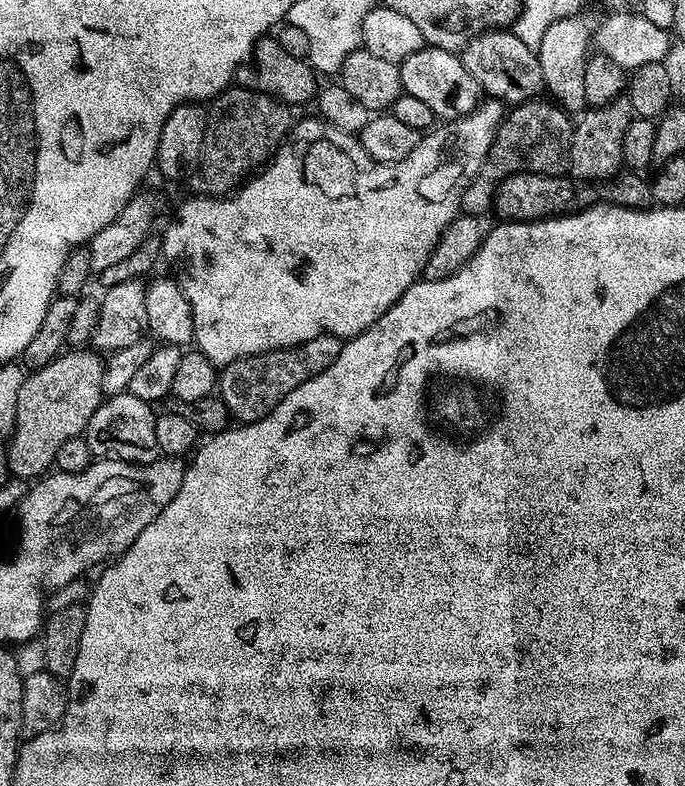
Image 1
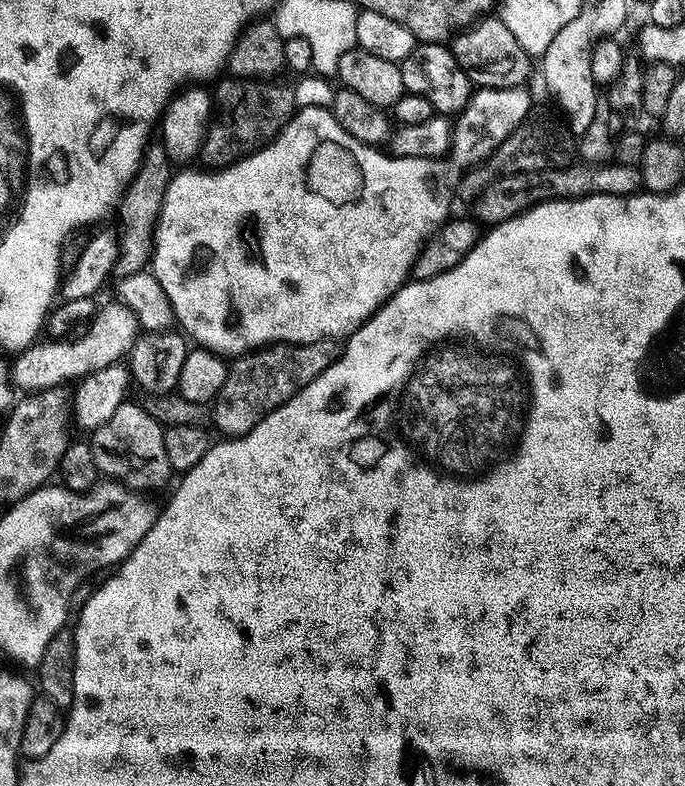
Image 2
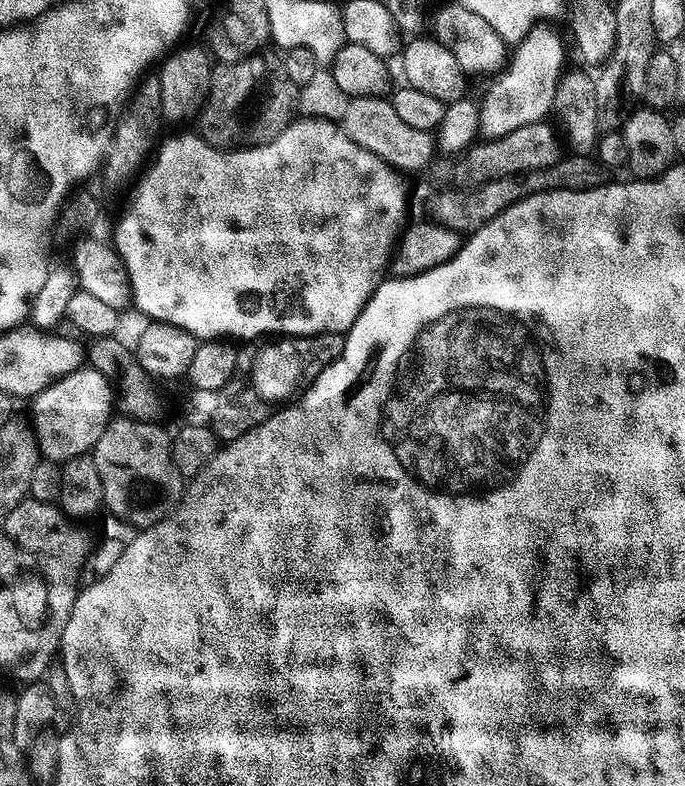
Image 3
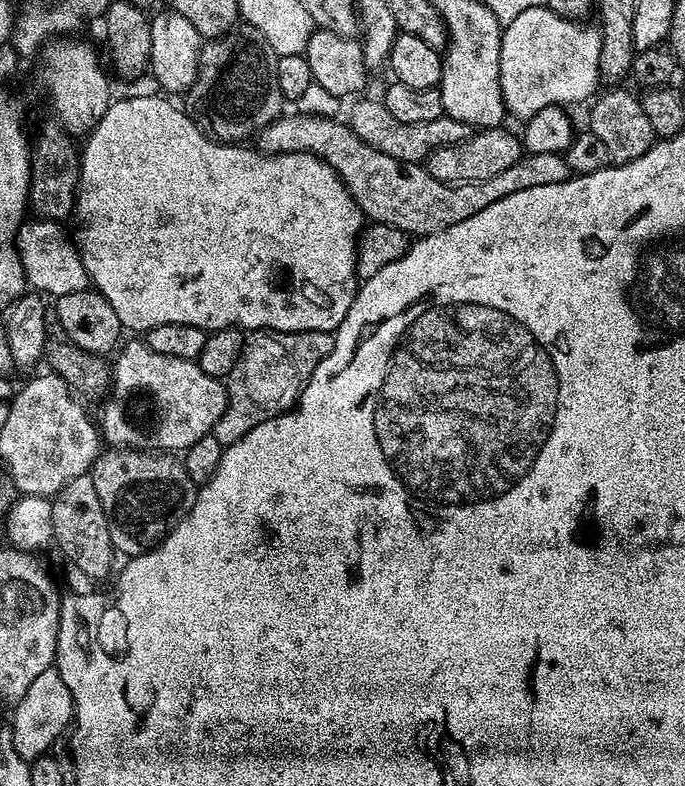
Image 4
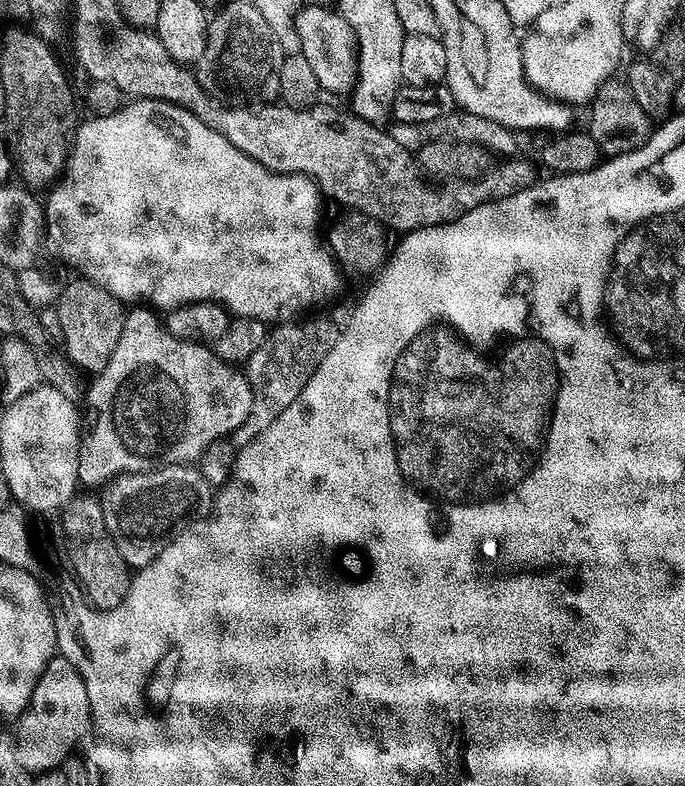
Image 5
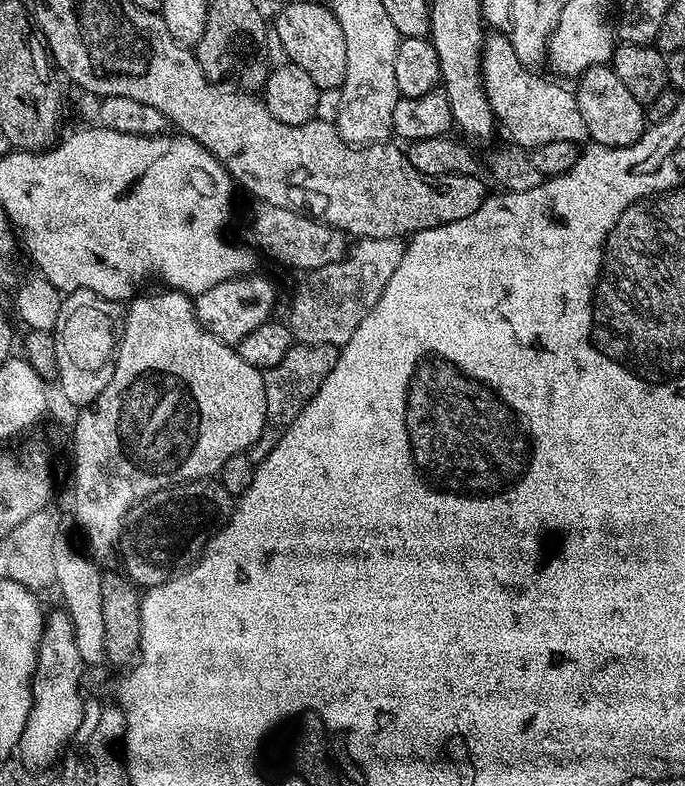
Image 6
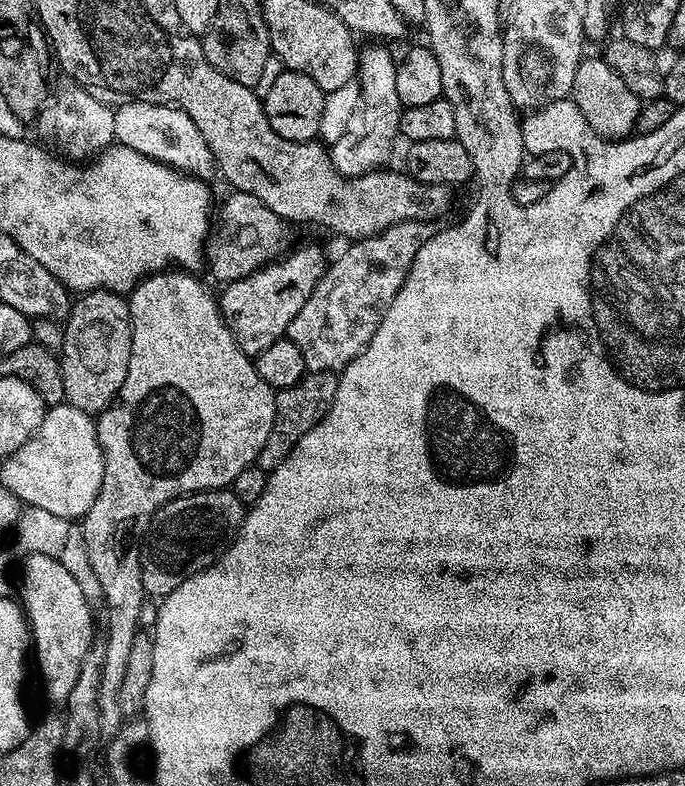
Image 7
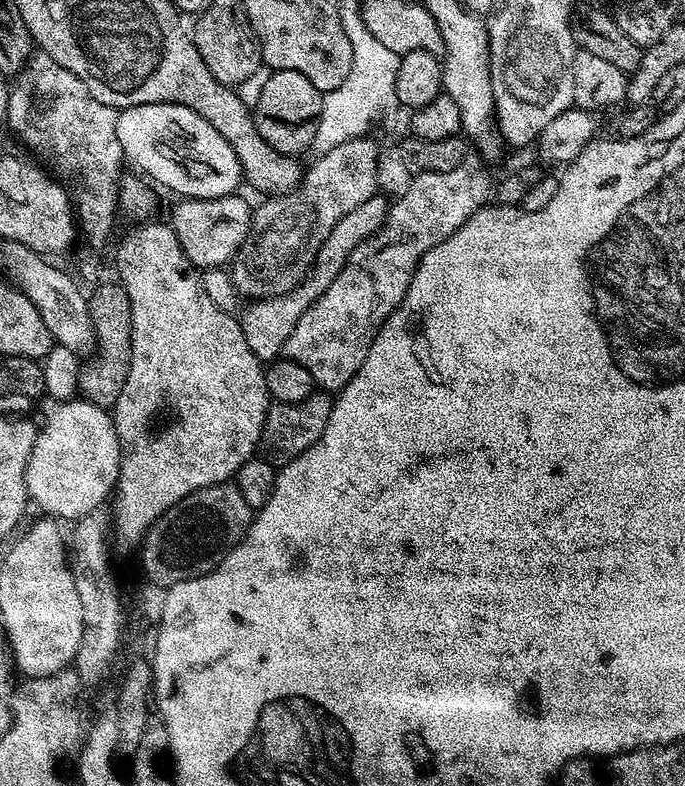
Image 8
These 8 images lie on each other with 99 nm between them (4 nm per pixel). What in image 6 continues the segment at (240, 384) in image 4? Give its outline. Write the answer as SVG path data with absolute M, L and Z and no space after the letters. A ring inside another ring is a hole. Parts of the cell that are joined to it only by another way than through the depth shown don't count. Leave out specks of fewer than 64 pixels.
M293 343L286 356L273 368L264 372L266 386L266 425L267 431L279 434L296 421L296 415L301 412L316 395L324 379L334 370L338 348L335 344L301 344Z

